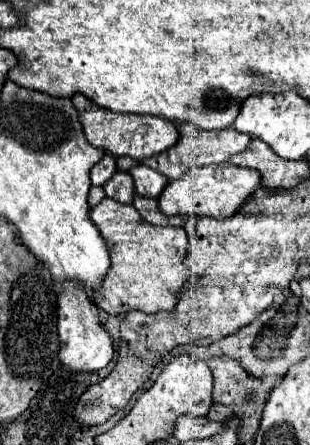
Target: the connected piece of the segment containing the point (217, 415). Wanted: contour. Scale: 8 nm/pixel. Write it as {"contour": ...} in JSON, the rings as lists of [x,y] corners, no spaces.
{"contour":[[[213,403],[213,407],[209,409],[209,413],[207,413],[207,417],[211,419],[211,421],[223,421],[225,417],[229,417],[233,411],[229,409],[229,407],[225,407],[225,405],[221,405],[221,403]]]}

